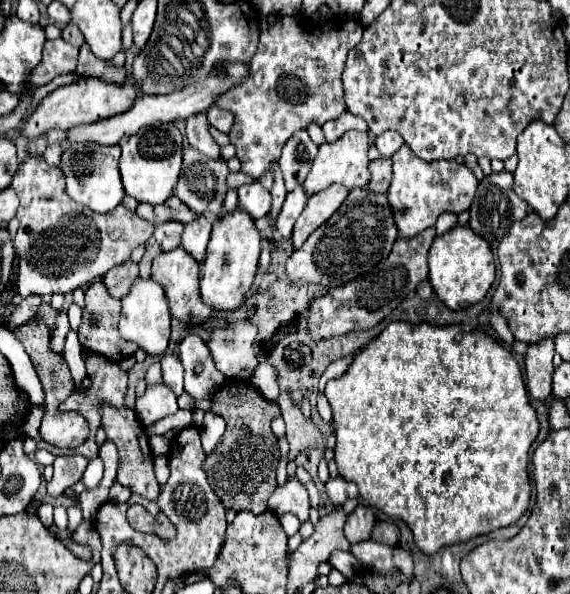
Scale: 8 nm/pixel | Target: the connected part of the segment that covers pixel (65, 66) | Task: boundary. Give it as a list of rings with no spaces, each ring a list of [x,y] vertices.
[[[63,39],[45,41],[41,65],[37,69],[29,71],[29,77],[25,77],[25,85],[39,87],[39,85],[53,81],[57,75],[75,71],[77,55],[79,55],[79,49]]]

